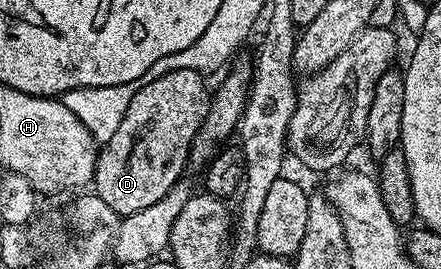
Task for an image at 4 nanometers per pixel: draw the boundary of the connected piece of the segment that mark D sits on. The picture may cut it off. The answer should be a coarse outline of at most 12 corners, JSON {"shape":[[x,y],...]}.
{"shape":[[193,69],[129,101],[93,193],[149,209],[188,170],[212,92]]}

